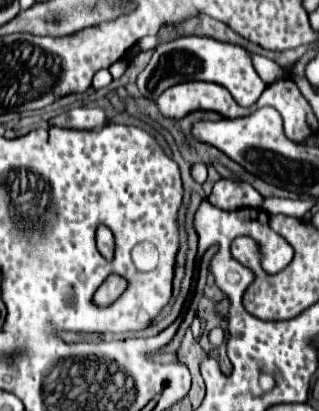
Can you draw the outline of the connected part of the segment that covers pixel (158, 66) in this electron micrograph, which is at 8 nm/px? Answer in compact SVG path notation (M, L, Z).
M198 35L180 37L170 43L158 45L154 49L154 55L152 55L148 67L144 69L144 81L138 81L138 87L144 93L144 97L152 99L152 97L158 97L166 87L176 85L178 81L194 81L194 79L220 83L222 87L226 87L230 91L230 95L242 107L254 105L258 101L258 97L262 95L262 91L266 89L266 83L254 71L250 53L244 47L214 41L210 37L198 37Z

